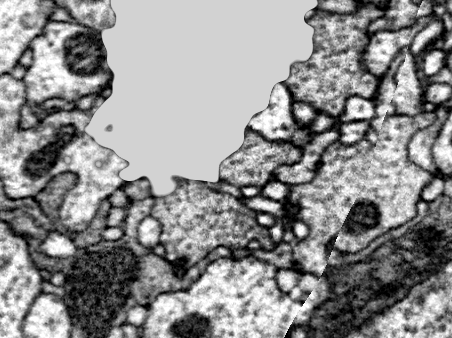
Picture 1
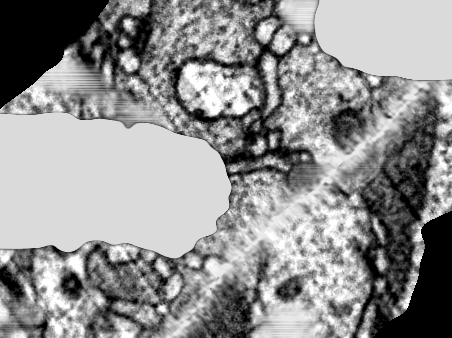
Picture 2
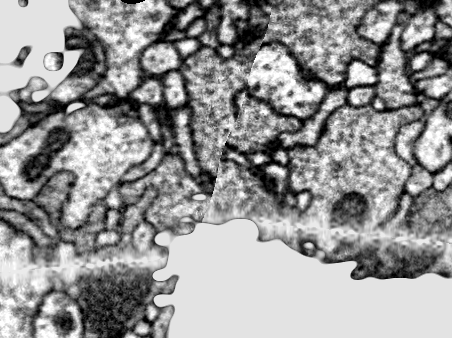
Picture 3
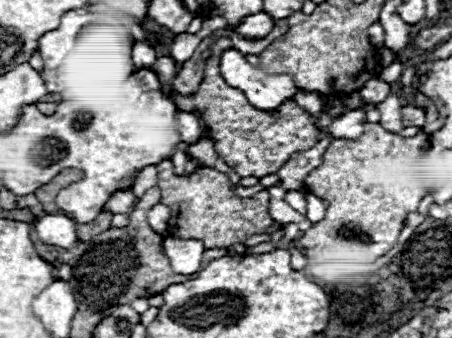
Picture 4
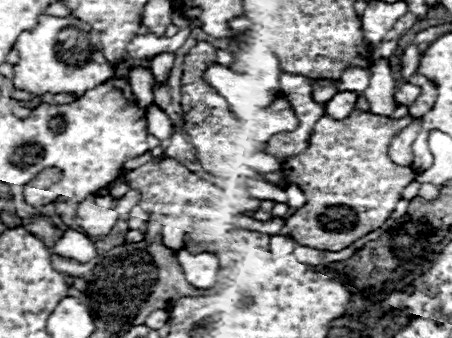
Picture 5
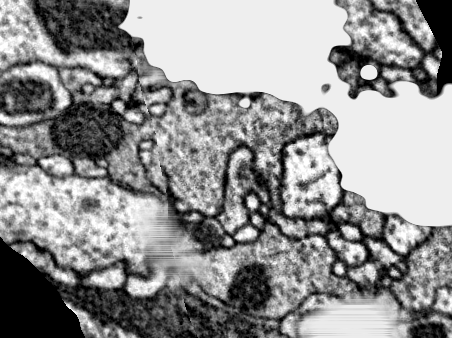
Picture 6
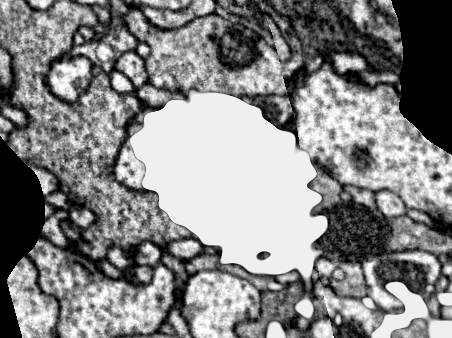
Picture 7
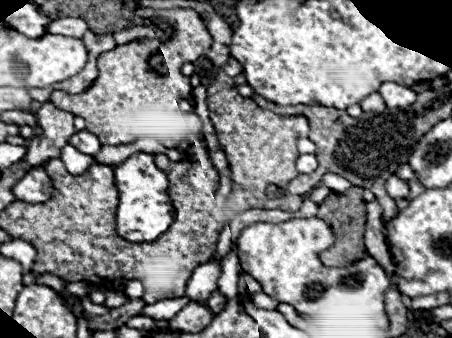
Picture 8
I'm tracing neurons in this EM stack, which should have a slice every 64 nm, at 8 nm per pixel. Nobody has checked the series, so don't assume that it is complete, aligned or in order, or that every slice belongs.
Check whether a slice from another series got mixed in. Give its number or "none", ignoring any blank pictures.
none

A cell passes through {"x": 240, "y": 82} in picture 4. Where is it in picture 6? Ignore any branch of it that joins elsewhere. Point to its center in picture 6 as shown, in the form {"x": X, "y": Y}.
{"x": 310, "y": 186}

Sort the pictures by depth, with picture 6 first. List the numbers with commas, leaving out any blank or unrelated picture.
6, 7, 2, 8, 3, 1, 5, 4

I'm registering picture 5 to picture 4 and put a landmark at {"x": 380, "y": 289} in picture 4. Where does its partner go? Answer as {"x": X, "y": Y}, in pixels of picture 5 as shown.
{"x": 365, "y": 273}

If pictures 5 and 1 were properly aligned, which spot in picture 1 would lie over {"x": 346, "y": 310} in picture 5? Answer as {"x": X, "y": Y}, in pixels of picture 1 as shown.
{"x": 333, "y": 300}

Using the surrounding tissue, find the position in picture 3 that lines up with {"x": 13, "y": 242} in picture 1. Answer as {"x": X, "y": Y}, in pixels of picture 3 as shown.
{"x": 9, "y": 246}

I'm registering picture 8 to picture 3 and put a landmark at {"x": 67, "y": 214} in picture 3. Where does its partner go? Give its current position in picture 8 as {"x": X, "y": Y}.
{"x": 353, "y": 225}

